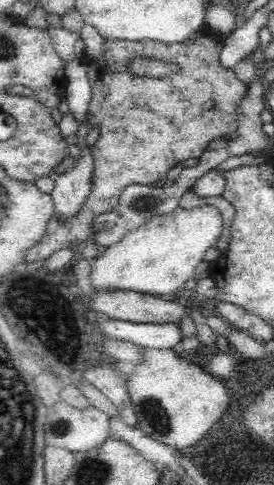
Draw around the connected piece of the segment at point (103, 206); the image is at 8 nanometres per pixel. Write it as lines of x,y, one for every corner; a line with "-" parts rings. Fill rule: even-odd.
203,25
181,43
166,44
151,40
139,40
138,42
134,42
131,40
118,40
113,38
113,41
105,41
105,65
107,65
107,69
105,69
105,71
101,71
101,63
99,63
97,59
90,58
87,54
82,56
84,62
88,65
86,74
88,75
88,82
90,83
92,89
92,98
88,107
89,125
99,125
99,127
101,127
101,137
97,139
97,143
95,143
93,147
89,147
92,150
92,156
94,157
91,193
88,195
88,198
84,203
85,207
83,207
83,209
81,209
81,211
75,215
75,219
73,219
73,221
69,221
67,225
61,225
58,223
58,219
55,219
55,217
52,219
51,223
49,223
46,229
45,235
43,235
43,238
27,251
27,257
24,258
25,263
33,263
33,261
46,261
60,250
67,248
71,250
74,246
77,246
81,242
89,241
92,238
91,223
93,222
93,219
99,215
112,211
116,207
120,195
128,185
141,183
141,185
151,186
154,183
157,183
157,181
166,180
166,173
169,169
173,169
175,165
182,163
182,161
185,161
185,159
191,159
191,157
200,157
200,155
206,150
208,143
211,143
211,141
214,139
226,136
227,134
236,132
238,130
239,122
237,119
237,108
238,105
243,101
243,98
246,96
248,89
235,76
233,70
225,69
221,67
221,64
219,64
219,41
221,41
222,36
222,34
213,31
206,25
-
133,55
138,55
138,57
143,58
164,59
166,63
171,63
171,61
174,61
174,63
178,65
179,71
175,71
171,79
149,79
149,77
141,79
142,75
133,75
131,74
131,71
127,71
127,59
133,57
-
207,101
214,102
211,109
203,109
203,105
205,105

